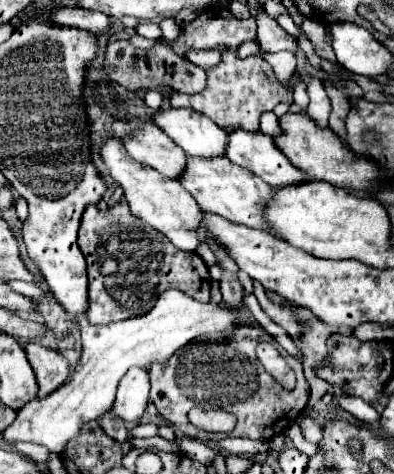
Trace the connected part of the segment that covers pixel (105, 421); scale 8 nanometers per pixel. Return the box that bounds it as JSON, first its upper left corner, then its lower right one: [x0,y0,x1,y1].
[98,413,128,443]

